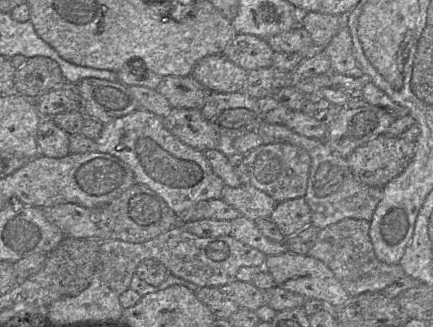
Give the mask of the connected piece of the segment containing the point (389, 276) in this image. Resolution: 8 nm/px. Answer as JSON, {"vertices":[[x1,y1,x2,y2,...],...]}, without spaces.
{"vertices":[[345,218,319,229,308,255,324,262,351,297,365,292,382,292,405,275,399,263,387,264,377,258,370,237,370,221,363,219]]}

